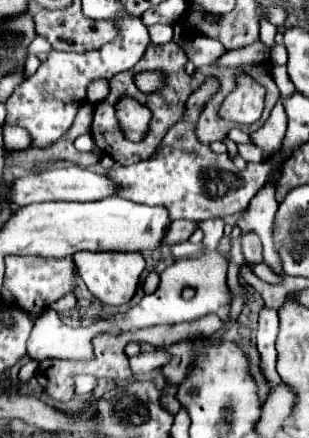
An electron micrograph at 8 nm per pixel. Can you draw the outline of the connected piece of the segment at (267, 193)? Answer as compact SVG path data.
M274 169L270 181L252 197L252 203L248 205L246 215L236 223L242 231L240 237L244 233L252 231L262 239L264 261L266 261L266 265L270 265L278 273L282 273L282 267L280 267L280 259L278 259L278 255L274 251L274 243L272 243L272 219L274 219L274 213L276 213L276 207L278 207L276 187L278 187L280 177L282 177L280 169Z

